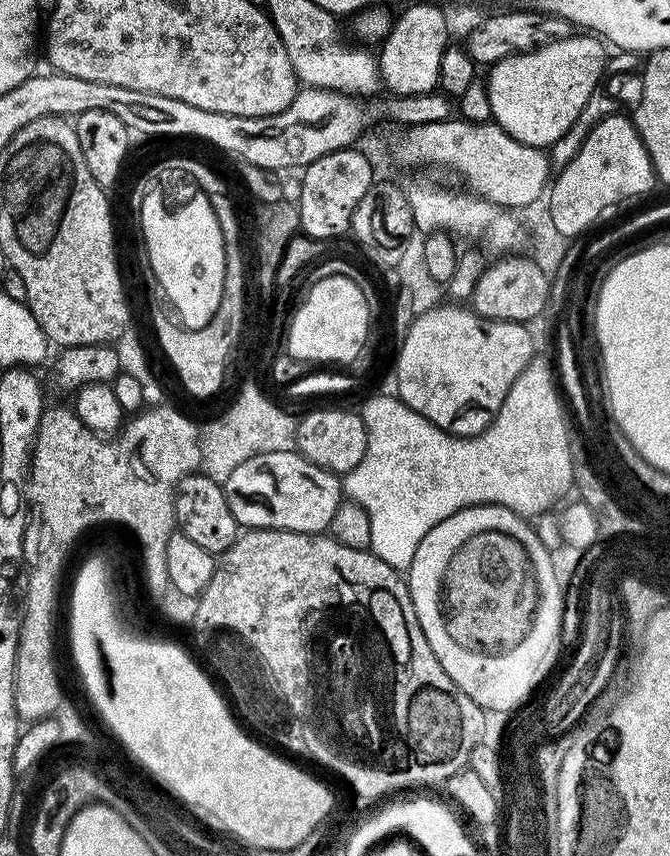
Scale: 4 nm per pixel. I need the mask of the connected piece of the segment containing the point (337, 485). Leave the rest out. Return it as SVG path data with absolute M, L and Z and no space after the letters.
M296 450L246 458L222 483L230 514L244 530L277 528L320 534L334 518L334 510L338 510L342 499L341 477L310 462Z

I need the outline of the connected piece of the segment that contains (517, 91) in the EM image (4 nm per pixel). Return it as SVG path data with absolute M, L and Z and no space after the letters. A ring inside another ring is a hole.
M573 34L564 40L550 42L537 48L535 52L519 52L510 58L502 58L491 65L489 76L486 76L488 97L492 120L500 125L506 134L510 134L518 142L529 144L541 150L558 142L566 130L573 125L579 111L590 99L594 89L601 87L605 79L604 64L606 61L605 45L591 34Z

